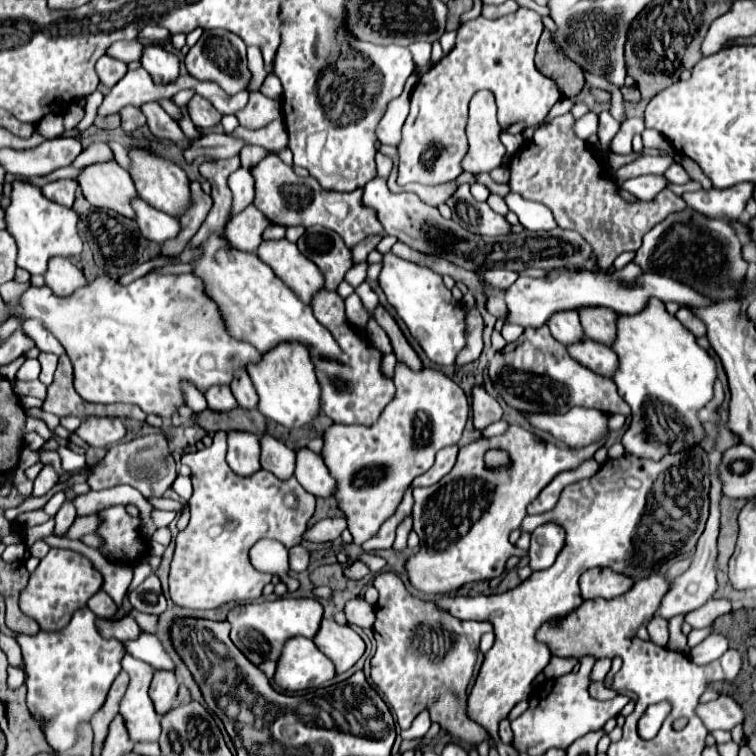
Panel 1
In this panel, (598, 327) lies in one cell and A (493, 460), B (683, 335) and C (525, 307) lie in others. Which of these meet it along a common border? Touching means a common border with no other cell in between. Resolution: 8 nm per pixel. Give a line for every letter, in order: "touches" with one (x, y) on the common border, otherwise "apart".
A: apart
B: touches (615, 330)
C: touches (598, 305)

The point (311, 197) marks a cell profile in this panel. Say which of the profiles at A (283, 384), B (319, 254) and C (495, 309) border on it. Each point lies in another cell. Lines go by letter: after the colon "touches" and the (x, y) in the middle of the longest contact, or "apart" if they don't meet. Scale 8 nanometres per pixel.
A: apart
B: touches (331, 230)
C: apart

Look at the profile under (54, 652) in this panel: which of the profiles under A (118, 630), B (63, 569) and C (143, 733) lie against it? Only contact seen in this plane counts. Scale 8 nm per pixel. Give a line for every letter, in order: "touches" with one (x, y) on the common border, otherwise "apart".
A: touches (105, 636)
B: touches (63, 626)
C: touches (121, 660)

